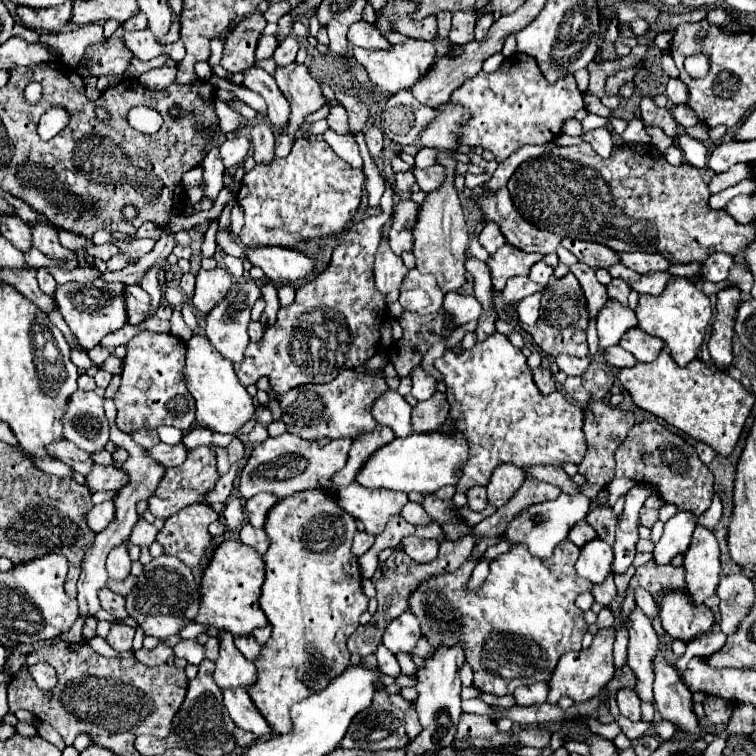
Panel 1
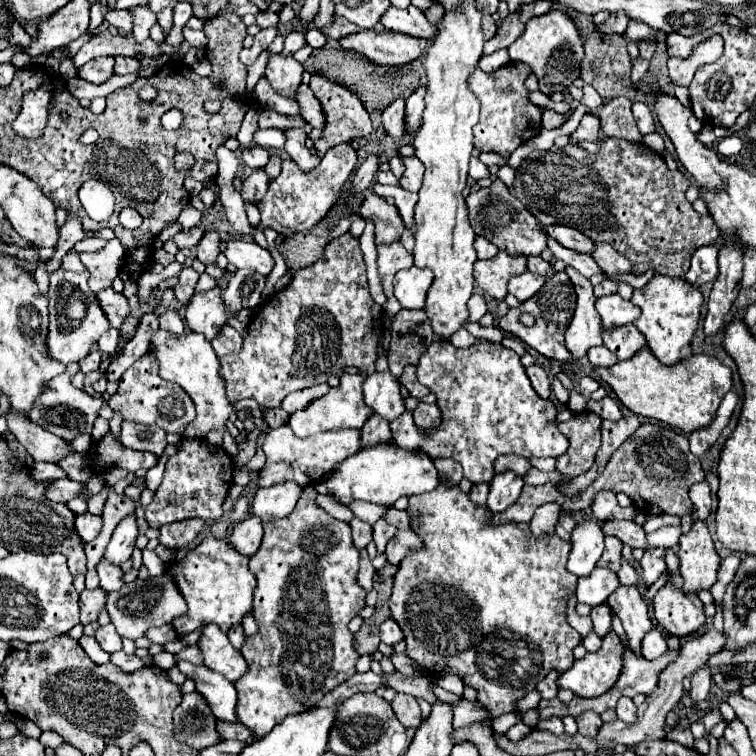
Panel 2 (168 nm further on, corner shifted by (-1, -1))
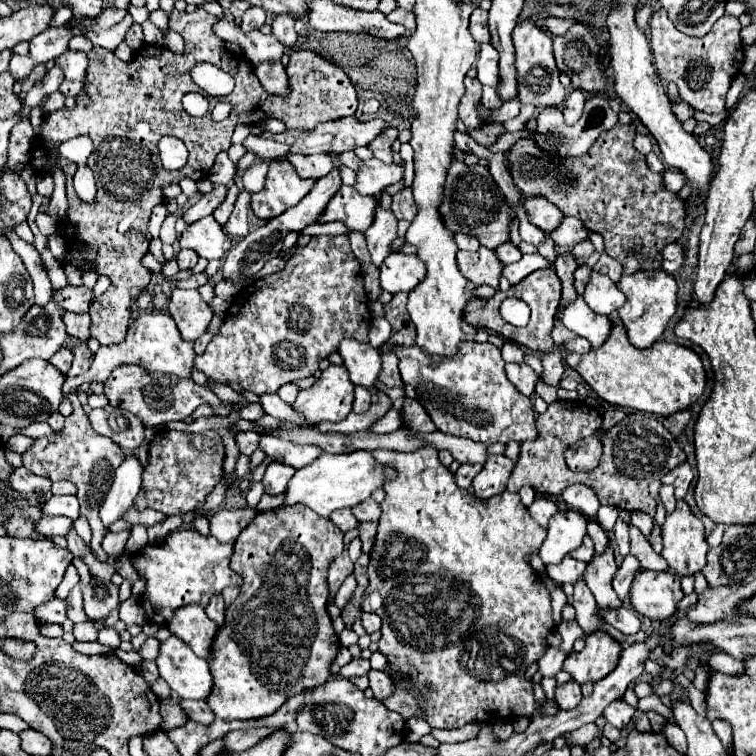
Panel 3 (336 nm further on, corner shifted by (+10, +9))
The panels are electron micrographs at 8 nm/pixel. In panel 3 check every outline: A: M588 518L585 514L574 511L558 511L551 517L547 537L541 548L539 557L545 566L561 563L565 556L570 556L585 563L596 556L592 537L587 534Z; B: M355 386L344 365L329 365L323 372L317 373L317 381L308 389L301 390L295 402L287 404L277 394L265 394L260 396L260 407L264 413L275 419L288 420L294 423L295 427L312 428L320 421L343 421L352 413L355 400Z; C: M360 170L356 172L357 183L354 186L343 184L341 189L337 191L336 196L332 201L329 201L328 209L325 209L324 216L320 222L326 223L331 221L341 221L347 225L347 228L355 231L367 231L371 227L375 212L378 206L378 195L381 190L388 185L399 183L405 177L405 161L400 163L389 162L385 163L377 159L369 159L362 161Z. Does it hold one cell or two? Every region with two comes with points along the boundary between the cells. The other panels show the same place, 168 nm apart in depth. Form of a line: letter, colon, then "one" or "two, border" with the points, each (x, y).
A: two, border (587, 534), (580, 546), (571, 554)
B: two, border (292, 404), (291, 406), (295, 411), (314, 425)
C: two, border (354, 185), (358, 192), (371, 194), (376, 197)

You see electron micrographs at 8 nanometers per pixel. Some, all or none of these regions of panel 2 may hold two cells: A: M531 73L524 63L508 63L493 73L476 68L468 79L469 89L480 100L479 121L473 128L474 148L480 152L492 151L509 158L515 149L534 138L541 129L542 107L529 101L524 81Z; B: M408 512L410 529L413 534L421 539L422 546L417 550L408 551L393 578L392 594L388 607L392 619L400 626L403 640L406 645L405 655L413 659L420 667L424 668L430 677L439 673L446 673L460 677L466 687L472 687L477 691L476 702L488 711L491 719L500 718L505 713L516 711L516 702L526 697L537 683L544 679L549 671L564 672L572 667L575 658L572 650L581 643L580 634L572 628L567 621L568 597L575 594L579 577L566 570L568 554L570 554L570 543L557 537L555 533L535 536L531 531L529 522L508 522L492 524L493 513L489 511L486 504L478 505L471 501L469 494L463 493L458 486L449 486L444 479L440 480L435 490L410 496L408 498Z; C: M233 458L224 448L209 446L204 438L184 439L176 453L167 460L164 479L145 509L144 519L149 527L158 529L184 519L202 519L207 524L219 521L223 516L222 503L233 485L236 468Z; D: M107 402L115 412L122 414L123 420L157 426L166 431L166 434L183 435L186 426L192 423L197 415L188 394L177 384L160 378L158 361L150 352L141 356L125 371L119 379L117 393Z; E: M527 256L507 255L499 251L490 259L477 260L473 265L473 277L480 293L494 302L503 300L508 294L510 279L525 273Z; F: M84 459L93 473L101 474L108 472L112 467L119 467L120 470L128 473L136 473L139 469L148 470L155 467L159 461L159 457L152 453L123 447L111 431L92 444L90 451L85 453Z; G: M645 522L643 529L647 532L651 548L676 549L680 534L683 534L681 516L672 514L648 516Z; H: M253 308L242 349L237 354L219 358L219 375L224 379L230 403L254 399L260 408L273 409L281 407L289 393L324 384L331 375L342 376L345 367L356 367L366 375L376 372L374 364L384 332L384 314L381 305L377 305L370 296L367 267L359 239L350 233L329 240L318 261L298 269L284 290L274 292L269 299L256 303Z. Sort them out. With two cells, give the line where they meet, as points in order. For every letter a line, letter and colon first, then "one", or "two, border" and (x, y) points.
A: one
B: one
C: one
D: one
E: one
F: one
G: two, border (680, 526), (662, 525), (647, 534)
H: one

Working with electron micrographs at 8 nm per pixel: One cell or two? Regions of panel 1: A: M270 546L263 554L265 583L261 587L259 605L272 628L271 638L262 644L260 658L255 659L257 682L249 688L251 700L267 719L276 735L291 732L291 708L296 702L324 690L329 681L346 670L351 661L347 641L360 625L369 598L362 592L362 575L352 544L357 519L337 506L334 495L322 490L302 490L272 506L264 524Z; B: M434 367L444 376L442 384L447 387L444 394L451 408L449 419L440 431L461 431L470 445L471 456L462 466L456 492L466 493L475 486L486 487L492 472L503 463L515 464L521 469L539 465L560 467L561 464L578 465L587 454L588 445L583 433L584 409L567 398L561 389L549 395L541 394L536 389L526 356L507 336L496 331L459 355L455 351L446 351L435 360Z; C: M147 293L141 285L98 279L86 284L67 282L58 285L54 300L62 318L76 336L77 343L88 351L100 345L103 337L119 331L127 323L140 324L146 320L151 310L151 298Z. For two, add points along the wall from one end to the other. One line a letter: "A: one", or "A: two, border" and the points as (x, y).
A: one
B: one
C: two, border (127, 284), (125, 286), (124, 299), (128, 322)

